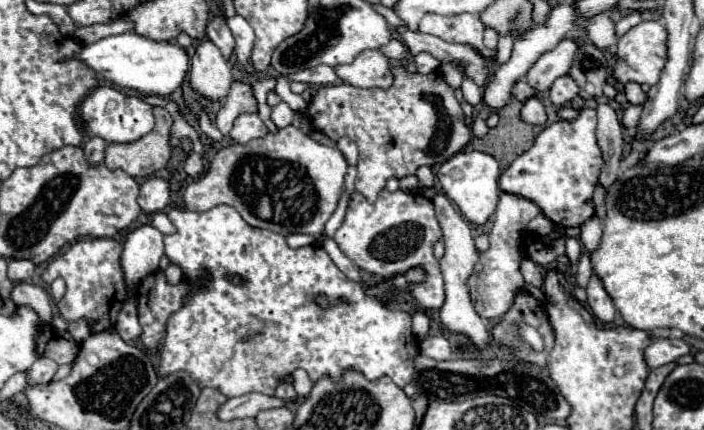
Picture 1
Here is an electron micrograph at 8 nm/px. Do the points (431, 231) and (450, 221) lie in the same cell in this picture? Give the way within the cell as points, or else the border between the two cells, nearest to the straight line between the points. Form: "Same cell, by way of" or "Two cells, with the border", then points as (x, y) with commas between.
Two cells, with the border (432, 200), (434, 204), (435, 214), (437, 215), (437, 220), (439, 220), (439, 224), (441, 225), (442, 238)

